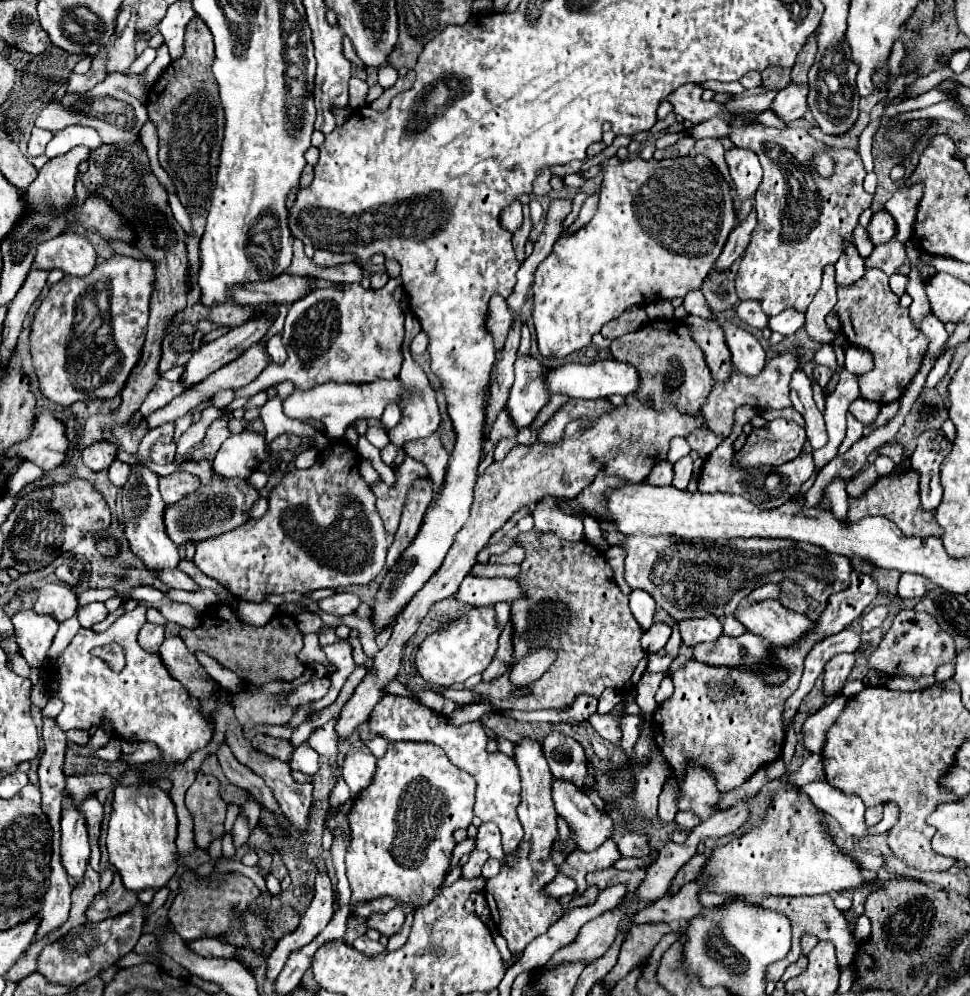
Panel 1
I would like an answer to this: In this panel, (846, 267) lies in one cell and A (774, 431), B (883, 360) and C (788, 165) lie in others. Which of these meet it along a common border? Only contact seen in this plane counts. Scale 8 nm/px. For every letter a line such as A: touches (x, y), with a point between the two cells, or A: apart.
A: apart
B: touches (855, 281)
C: touches (842, 249)

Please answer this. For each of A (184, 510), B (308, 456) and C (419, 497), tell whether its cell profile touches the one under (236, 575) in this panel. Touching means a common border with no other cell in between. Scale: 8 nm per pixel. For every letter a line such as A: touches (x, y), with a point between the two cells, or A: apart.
A: touches (224, 532)
B: touches (312, 464)
C: touches (386, 556)

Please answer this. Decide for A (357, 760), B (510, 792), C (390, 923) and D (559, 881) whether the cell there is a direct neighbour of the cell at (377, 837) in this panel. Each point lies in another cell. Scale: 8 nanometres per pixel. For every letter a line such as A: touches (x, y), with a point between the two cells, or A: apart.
A: touches (371, 781)
B: touches (450, 761)
C: touches (401, 906)
D: apart

